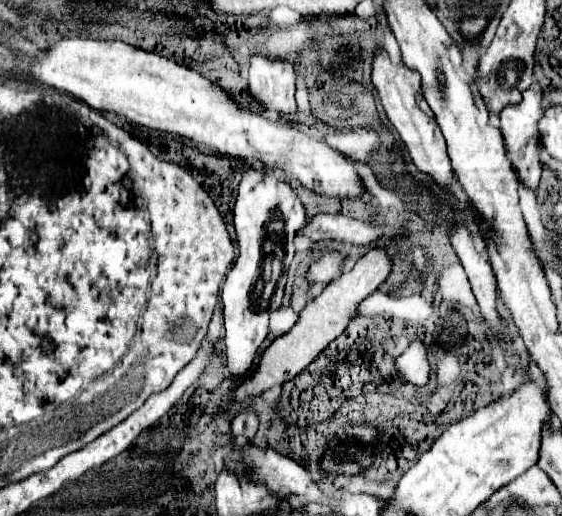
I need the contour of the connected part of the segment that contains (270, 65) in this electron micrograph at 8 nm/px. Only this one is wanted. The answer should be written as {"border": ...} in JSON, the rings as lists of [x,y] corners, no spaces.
{"border":[[[263,54],[251,56],[249,90],[269,114],[291,114],[295,104],[295,70],[289,60]]]}

